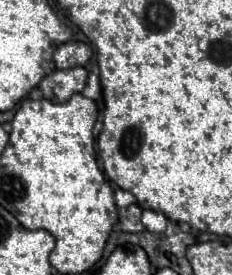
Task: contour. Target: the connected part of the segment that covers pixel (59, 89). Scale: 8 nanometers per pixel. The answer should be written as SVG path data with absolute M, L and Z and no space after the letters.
M82 66L70 68L70 70L54 70L40 82L40 90L46 100L52 102L66 102L74 94L82 92L88 80L88 72Z

